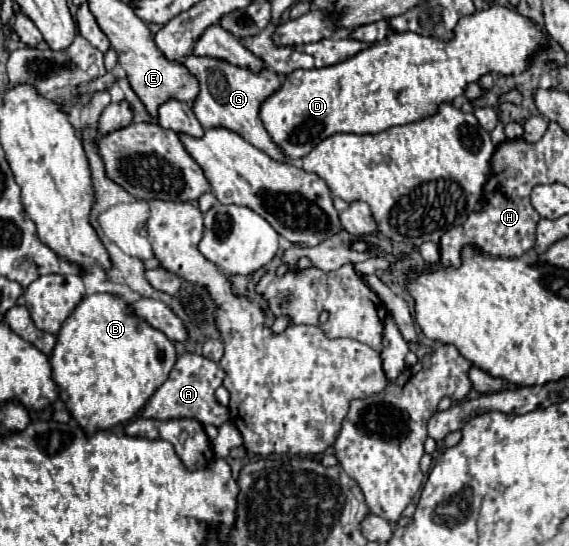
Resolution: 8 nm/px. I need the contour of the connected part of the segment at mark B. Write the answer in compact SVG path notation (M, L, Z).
M91 294L91 296L85 296L85 298L77 304L77 308L73 310L73 314L63 322L63 326L61 326L59 334L57 334L57 344L55 344L55 350L53 350L53 356L51 356L51 366L53 366L53 380L55 380L57 386L59 386L59 398L67 404L71 416L79 422L79 426L87 432L87 436L91 436L91 434L97 432L97 430L109 430L109 428L113 428L113 426L117 426L117 424L123 424L123 422L131 420L131 418L145 406L145 402L151 398L151 394L167 380L169 372L171 372L173 366L175 366L175 360L177 360L177 352L175 352L173 342L171 342L163 332L151 328L143 318L139 318L139 316L131 310L131 304L129 304L129 302L125 302L123 298L113 296L113 294Z

